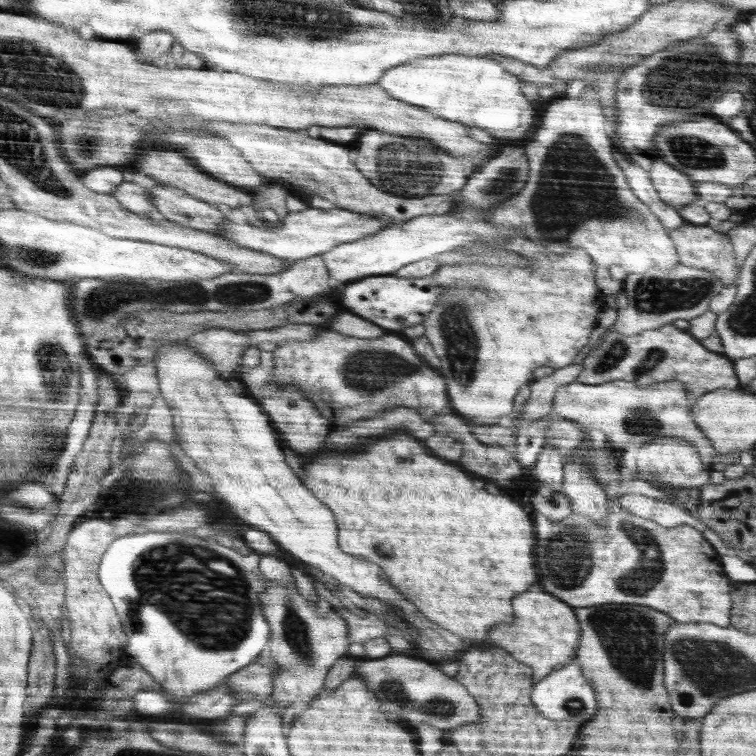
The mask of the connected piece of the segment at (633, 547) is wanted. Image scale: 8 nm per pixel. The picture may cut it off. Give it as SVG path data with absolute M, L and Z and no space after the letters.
M613 497L608 500L608 518L598 524L596 520L590 520L586 516L574 516L570 514L560 520L560 522L552 522L548 520L544 514L535 512L534 524L538 530L538 566L542 566L542 588L546 592L554 595L558 600L566 602L570 606L576 606L576 608L584 608L590 606L598 606L602 604L642 604L642 606L650 606L654 610L660 610L664 614L668 615L675 622L681 623L710 623L721 627L730 627L730 596L732 592L728 592L730 588L730 581L724 576L724 570L720 564L720 558L716 554L716 550L702 538L700 531L696 527L690 525L678 525L672 528L666 528L658 525L657 522L648 520L646 518L640 518L640 516L634 514L628 514L622 506L620 506L620 500L618 497Z

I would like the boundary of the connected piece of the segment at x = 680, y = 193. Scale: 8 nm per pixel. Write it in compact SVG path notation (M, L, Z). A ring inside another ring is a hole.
M654 160L652 168L648 166L646 171L653 188L666 205L674 208L684 208L684 206L688 206L698 199L696 191L698 183L692 181L674 166L670 166L666 162L660 162L660 160ZM692 190L694 190L694 194L692 194Z

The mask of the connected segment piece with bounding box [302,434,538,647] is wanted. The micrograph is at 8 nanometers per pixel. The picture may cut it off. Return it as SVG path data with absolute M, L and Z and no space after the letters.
M406 434L366 444L358 454L322 454L302 463L302 481L334 510L334 518L342 526L342 530L337 530L337 538L342 536L338 538L342 540L342 550L378 562L390 584L428 620L478 647L492 646L487 640L492 626L514 622L512 598L526 592L538 580L534 554L530 554L536 546L534 526L516 502L476 490L474 480L466 472L430 456L424 446Z

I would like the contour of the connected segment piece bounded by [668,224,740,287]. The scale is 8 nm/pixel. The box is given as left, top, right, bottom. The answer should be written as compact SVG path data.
M686 224L682 229L668 230L676 244L678 258L687 267L708 269L712 275L718 277L723 287L728 287L736 277L740 276L740 268L737 264L736 252L733 250L733 243L726 238L726 235L715 232L708 225Z

